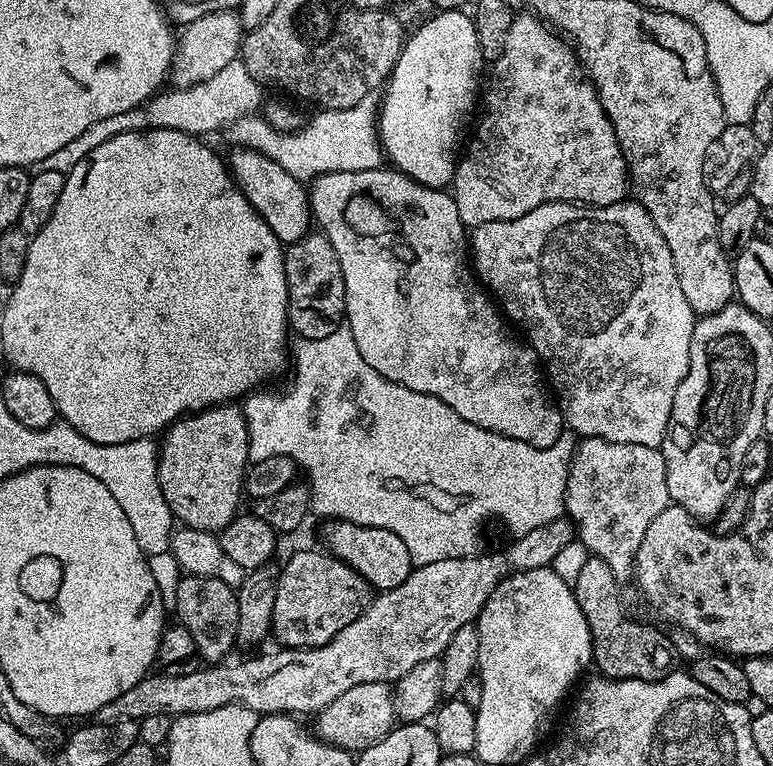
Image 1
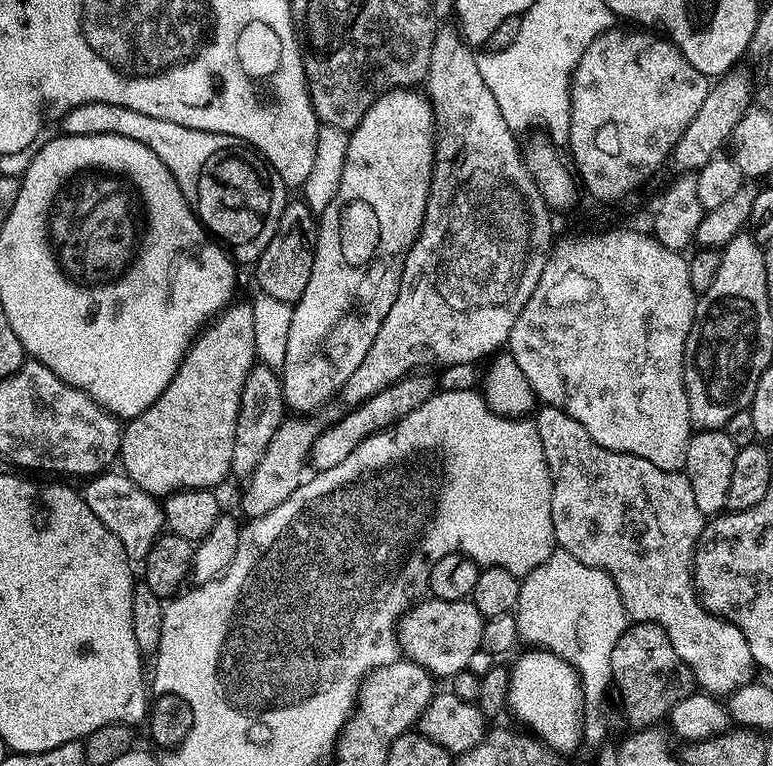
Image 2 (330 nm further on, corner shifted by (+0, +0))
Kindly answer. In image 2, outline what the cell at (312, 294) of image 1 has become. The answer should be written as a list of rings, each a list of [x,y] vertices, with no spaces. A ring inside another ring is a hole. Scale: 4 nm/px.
[[[289,199],[285,203],[278,230],[254,265],[256,284],[263,295],[278,298],[278,302],[285,306],[295,306],[302,294],[306,294],[306,282],[310,282],[310,274],[314,270],[317,227],[317,217],[303,199]]]

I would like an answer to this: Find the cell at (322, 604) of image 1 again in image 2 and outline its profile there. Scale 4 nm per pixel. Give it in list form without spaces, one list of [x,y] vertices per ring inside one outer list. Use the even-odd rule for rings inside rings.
[[[424,598],[412,605],[398,620],[398,643],[401,653],[433,677],[451,678],[465,671],[470,657],[481,651],[485,617],[478,607],[466,600]]]

